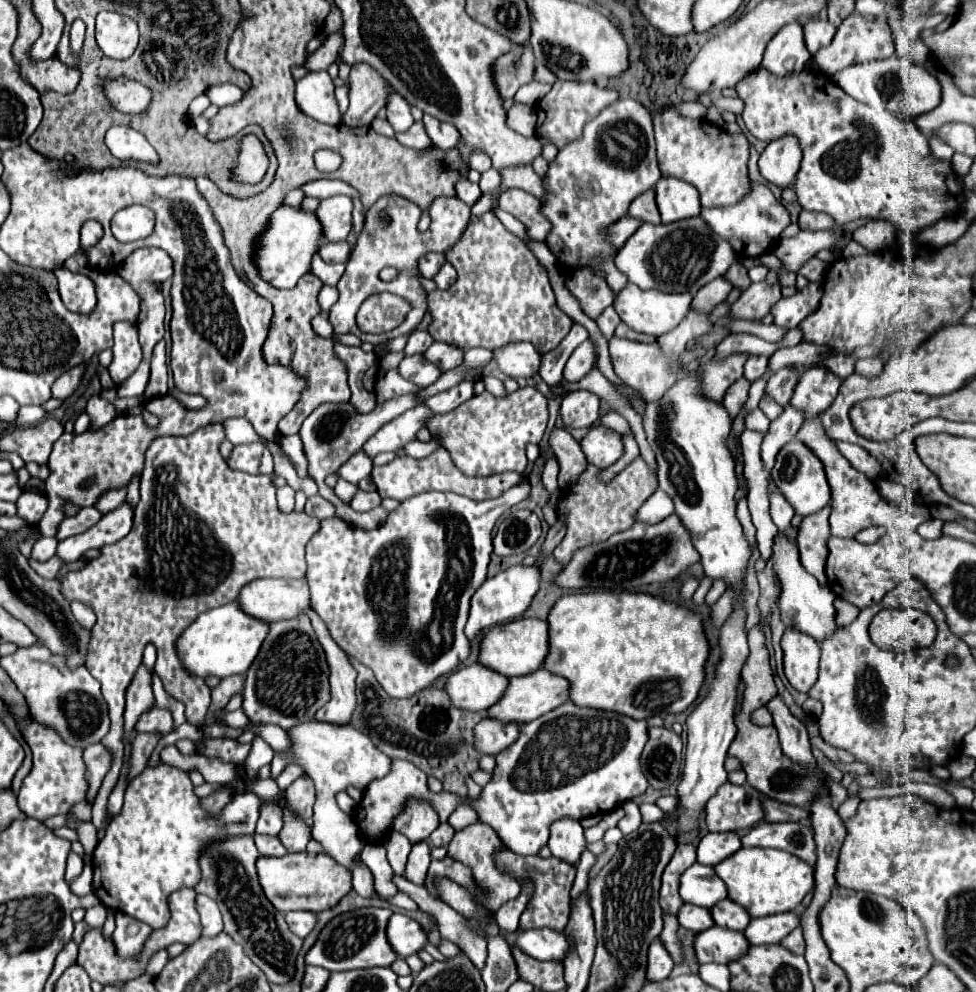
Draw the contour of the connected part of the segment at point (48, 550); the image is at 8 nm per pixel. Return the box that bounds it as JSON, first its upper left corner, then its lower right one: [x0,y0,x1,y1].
[31,537,57,563]

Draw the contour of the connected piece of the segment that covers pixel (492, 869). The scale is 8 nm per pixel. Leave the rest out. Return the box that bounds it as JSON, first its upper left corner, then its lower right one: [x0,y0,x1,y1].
[449,823,521,911]

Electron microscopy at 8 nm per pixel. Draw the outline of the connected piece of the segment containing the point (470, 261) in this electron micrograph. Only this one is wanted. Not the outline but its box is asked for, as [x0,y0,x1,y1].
[427,213,573,353]

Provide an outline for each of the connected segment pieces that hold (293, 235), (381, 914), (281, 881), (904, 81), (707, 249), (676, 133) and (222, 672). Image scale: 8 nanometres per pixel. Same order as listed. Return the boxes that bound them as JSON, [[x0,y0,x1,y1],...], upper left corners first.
[[253,207,321,289],[305,907,397,971],[257,853,351,913],[831,55,941,117],[615,215,737,295],[653,105,749,207],[175,601,269,677]]

